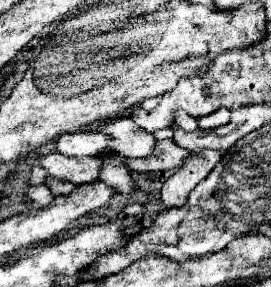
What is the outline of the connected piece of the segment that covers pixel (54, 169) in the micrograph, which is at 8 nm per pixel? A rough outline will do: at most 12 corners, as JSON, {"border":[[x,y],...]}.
{"border":[[59,152],[41,158],[53,178],[83,184],[99,178],[99,156],[69,158]]}

